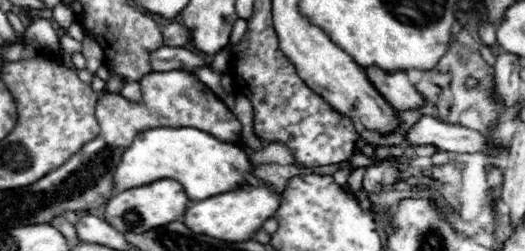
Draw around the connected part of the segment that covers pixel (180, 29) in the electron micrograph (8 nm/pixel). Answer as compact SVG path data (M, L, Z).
M174 20L164 28L162 34L164 34L164 44L166 46L186 46L192 38L188 28L184 28L184 24L178 24Z

